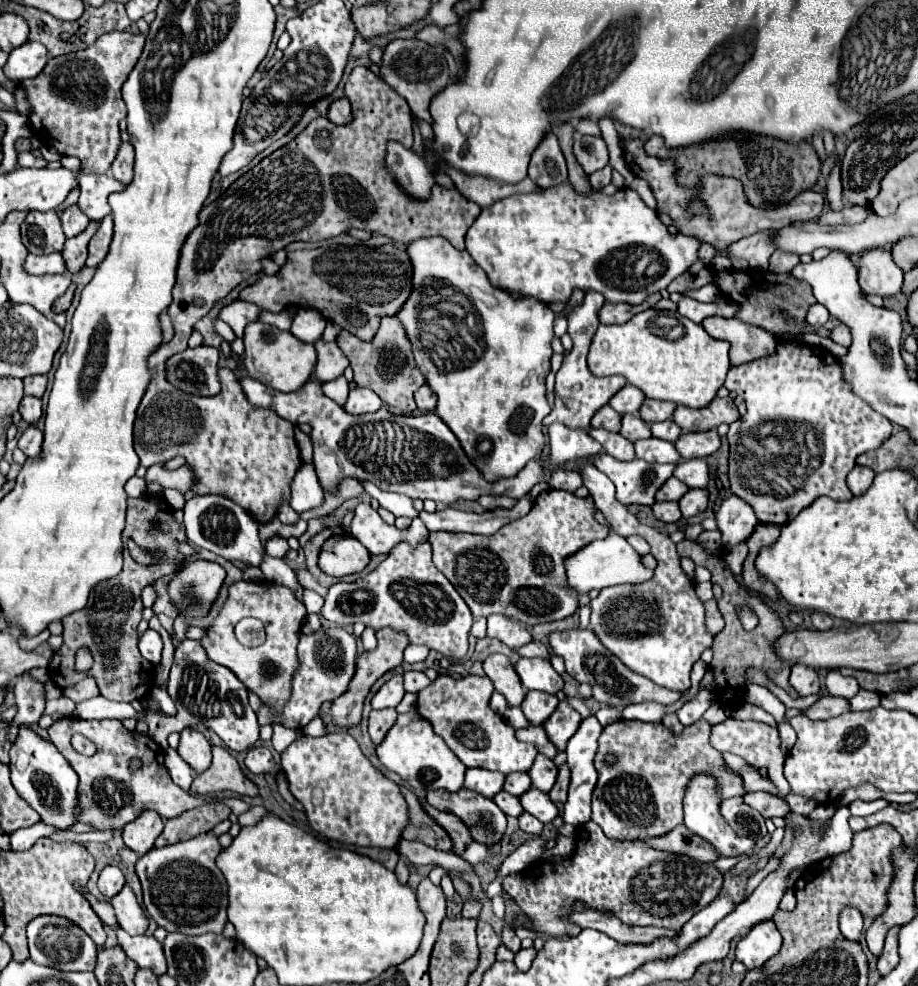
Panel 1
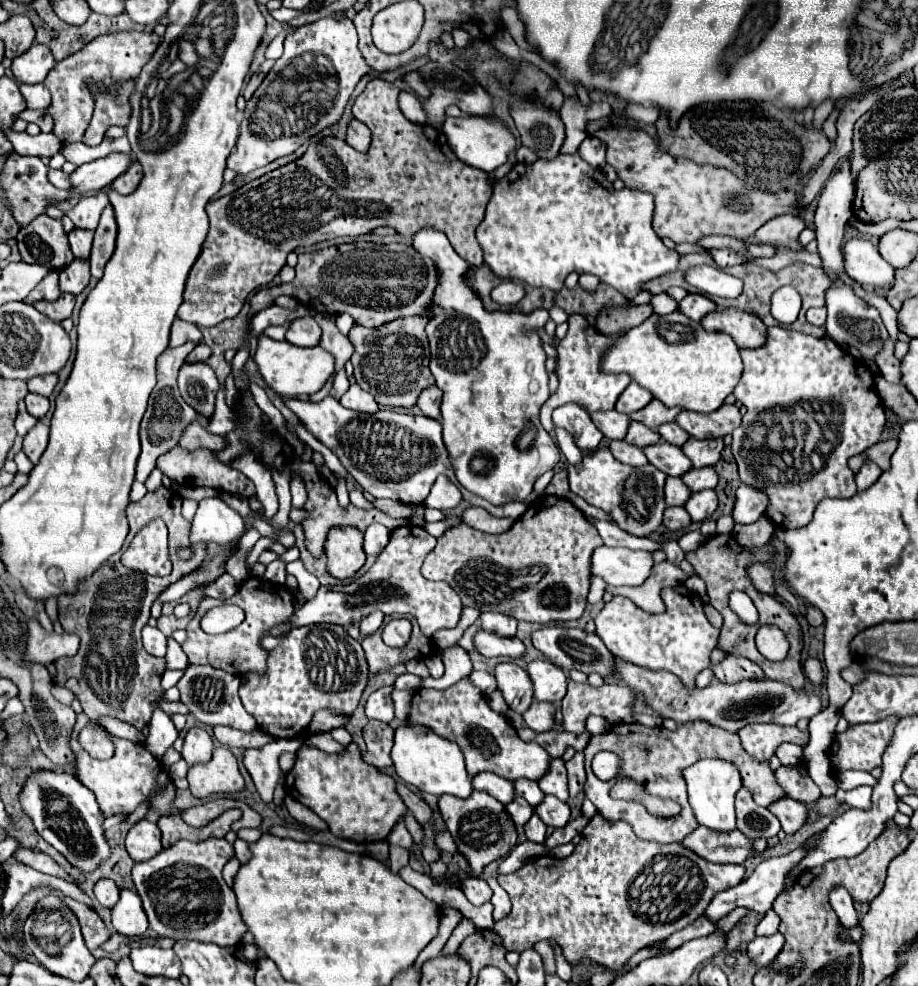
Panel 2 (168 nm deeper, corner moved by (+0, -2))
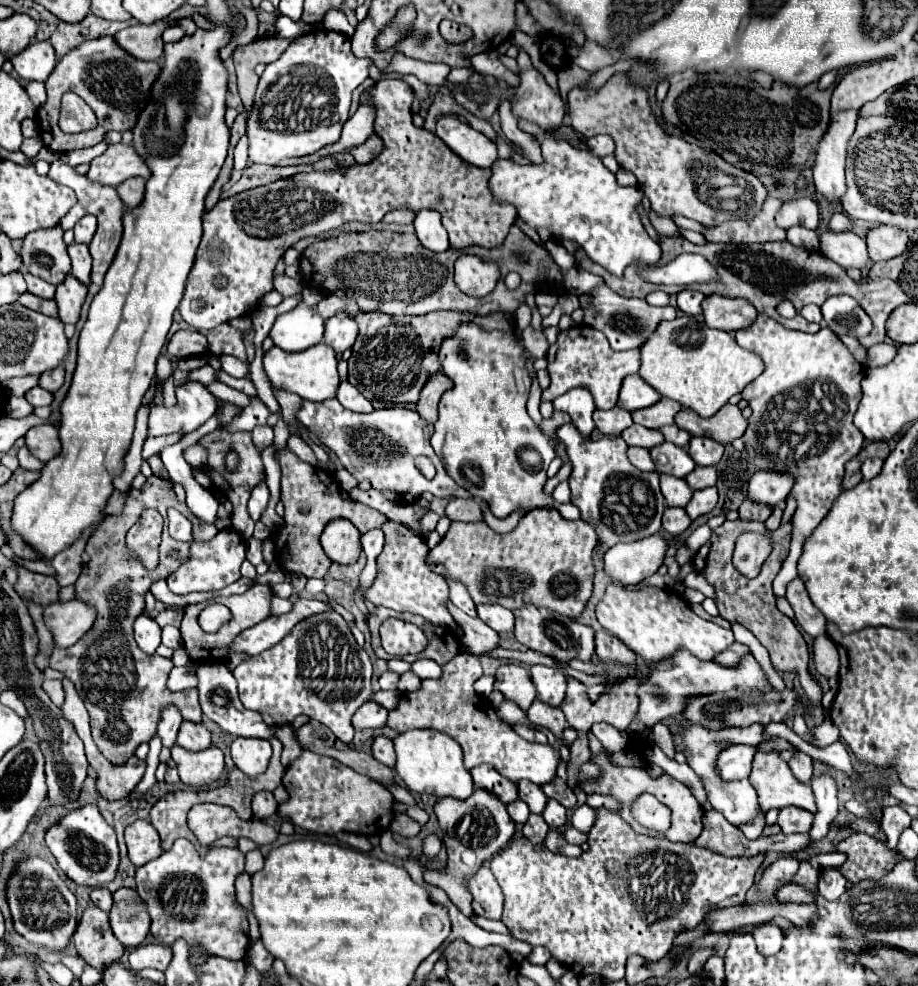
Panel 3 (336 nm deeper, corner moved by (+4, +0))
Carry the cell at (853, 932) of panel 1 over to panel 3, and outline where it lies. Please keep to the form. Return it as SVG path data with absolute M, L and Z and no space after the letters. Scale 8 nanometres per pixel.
M824 870L818 882L818 892L826 900L838 900L846 892L846 878L838 870Z

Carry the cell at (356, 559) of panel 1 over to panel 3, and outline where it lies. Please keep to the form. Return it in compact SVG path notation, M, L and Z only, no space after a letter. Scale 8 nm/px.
M332 520L322 532L322 548L332 562L354 564L362 552L360 532L350 520Z

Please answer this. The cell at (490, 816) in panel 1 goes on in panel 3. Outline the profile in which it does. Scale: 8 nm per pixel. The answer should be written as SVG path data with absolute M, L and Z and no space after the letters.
M476 788L474 794L466 800L440 798L434 806L434 814L442 828L442 840L448 850L448 864L442 870L424 870L424 880L442 888L448 898L466 914L472 914L472 894L468 890L468 880L476 874L478 866L484 860L490 860L496 852L500 852L514 834L514 822L506 812L506 804L488 794L482 788Z

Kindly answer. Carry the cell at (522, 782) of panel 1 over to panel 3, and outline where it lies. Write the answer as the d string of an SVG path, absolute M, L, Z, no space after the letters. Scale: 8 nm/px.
M520 780L518 782L518 796L528 804L528 808L534 814L540 814L548 802L548 798L542 794L542 788L530 780Z

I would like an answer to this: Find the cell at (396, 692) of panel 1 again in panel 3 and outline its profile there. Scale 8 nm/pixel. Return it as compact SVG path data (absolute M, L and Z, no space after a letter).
M364 702L352 716L352 724L356 726L356 730L380 728L386 724L386 720L388 720L388 710L378 702Z

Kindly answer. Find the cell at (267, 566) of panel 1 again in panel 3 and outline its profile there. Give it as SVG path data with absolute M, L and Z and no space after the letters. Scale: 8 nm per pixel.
M220 530L210 542L192 542L190 558L184 562L170 578L166 578L168 588L178 594L190 594L190 592L208 592L208 590L220 590L240 578L240 564L246 558L246 544L244 538L236 530Z

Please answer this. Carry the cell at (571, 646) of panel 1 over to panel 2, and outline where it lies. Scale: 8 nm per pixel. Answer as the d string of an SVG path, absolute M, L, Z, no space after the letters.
M546 626L540 628L536 632L532 632L532 644L536 650L540 650L546 658L550 658L554 664L562 666L564 670L580 670L580 672L598 672L604 678L612 676L614 670L614 656L612 652L604 646L604 642L600 640L598 634L580 630L580 628L566 628L566 626Z

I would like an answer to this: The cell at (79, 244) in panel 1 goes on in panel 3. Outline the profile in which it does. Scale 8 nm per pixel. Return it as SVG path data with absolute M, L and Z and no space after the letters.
M68 274L68 278L64 282L60 282L56 286L56 304L58 304L58 316L62 322L66 324L76 324L78 316L80 316L80 306L86 298L86 286L82 282L78 282L72 274Z

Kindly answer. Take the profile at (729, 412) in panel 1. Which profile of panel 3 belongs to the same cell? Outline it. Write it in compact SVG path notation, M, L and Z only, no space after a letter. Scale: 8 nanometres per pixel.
M734 404L722 406L712 418L700 418L694 410L680 410L674 420L678 428L688 430L692 436L710 436L722 444L740 438L746 430L746 418Z

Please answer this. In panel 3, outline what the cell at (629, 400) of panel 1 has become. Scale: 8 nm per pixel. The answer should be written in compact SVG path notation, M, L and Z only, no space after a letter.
M638 374L626 376L620 388L620 398L618 398L618 406L632 412L638 408L646 408L652 406L660 400L660 394L650 388L650 384L642 382L642 378Z

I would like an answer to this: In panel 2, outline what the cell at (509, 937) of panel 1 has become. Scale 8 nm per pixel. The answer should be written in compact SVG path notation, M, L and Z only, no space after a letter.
M598 812L590 818L588 826L582 830L580 836L582 836L580 844L576 846L574 854L568 856L568 858L558 860L558 858L554 858L554 856L540 856L540 858L536 858L536 860L526 862L520 870L516 870L516 872L512 872L512 874L498 874L498 884L508 892L508 896L510 896L510 900L512 900L512 912L510 912L506 918L502 918L502 920L498 920L498 922L494 924L494 932L504 940L504 948L506 948L506 950L524 952L524 950L532 948L536 942L550 938L550 940L554 940L554 942L562 948L562 954L564 954L564 958L566 958L566 962L568 962L570 966L578 966L578 964L582 964L582 962L590 962L590 964L600 964L600 966L604 966L604 968L608 968L608 970L620 970L620 968L624 968L624 964L626 964L638 950L648 948L648 946L654 946L654 944L658 944L658 942L664 942L664 940L670 938L674 932L686 928L686 926L692 924L696 918L700 918L700 916L704 914L706 906L710 904L710 900L712 900L720 890L728 890L728 888L740 884L740 882L744 880L744 872L746 872L746 868L744 868L742 864L712 864L712 862L700 858L698 854L694 854L692 850L684 848L682 844L644 842L644 840L640 840L640 838L634 836L634 832L630 830L630 824L626 824L624 820L620 820L620 822L608 822L608 820L606 820L602 814L598 814Z

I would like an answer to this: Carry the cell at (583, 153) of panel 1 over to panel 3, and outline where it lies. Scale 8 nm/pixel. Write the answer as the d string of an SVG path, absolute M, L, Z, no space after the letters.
M592 136L592 138L586 138L586 146L592 154L596 154L598 158L604 158L608 154L614 152L614 142L610 136Z

